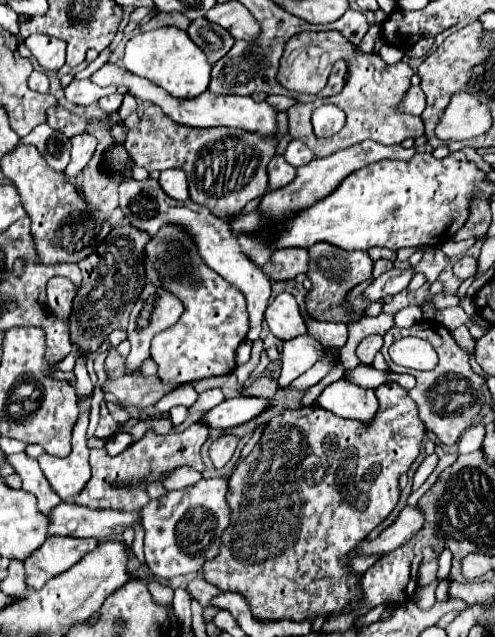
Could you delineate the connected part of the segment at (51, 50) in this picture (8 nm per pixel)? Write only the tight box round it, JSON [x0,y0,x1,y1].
[25,34,65,70]

